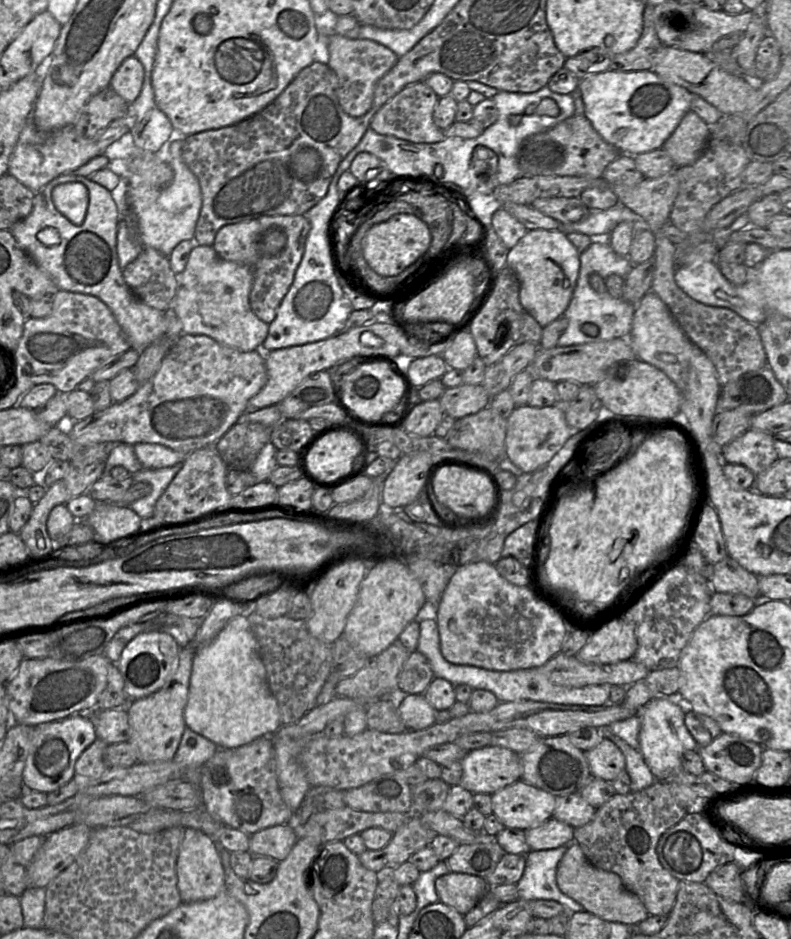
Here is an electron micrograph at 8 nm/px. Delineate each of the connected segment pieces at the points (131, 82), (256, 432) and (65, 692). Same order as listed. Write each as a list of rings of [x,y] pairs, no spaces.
[[[135,55],[126,58],[114,73],[110,87],[131,104],[139,96],[144,82],[144,67]]]
[[[236,423],[213,445],[229,470],[249,470],[260,450],[271,442],[273,426]]]
[[[104,654],[78,662],[54,658],[23,659],[15,674],[6,682],[6,703],[11,723],[36,726],[41,723],[61,720],[71,715],[84,715],[97,708],[99,697],[107,685],[108,659]]]

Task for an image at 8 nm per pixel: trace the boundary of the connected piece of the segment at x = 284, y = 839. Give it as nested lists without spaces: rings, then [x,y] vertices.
[[[292,824],[276,825],[250,836],[249,852],[253,856],[264,856],[284,860],[298,839],[298,829]]]

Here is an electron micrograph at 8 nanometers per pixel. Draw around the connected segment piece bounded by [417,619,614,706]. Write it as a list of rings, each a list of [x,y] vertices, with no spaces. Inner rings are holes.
[[[417,619],[420,624],[420,637],[417,651],[429,661],[436,678],[443,678],[452,685],[465,684],[472,689],[483,689],[492,692],[499,702],[532,700],[564,705],[604,706],[609,702],[609,692],[614,684],[587,685],[583,687],[566,687],[552,683],[537,668],[512,671],[488,670],[471,665],[457,665],[448,662],[440,650],[440,636],[437,622],[434,619]]]

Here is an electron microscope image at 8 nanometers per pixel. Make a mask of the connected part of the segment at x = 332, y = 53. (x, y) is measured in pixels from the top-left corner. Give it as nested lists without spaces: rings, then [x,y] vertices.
[[[333,33],[327,38],[328,66],[338,77],[336,95],[343,111],[351,117],[363,116],[371,107],[377,82],[399,57],[386,46],[369,39],[350,39]]]

